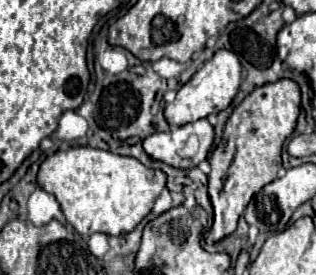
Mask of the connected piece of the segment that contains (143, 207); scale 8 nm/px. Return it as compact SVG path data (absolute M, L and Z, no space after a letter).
M83 145L59 149L48 157L40 165L38 185L58 199L66 221L80 235L126 235L152 211L156 197L166 187L166 173L150 169L134 157Z

